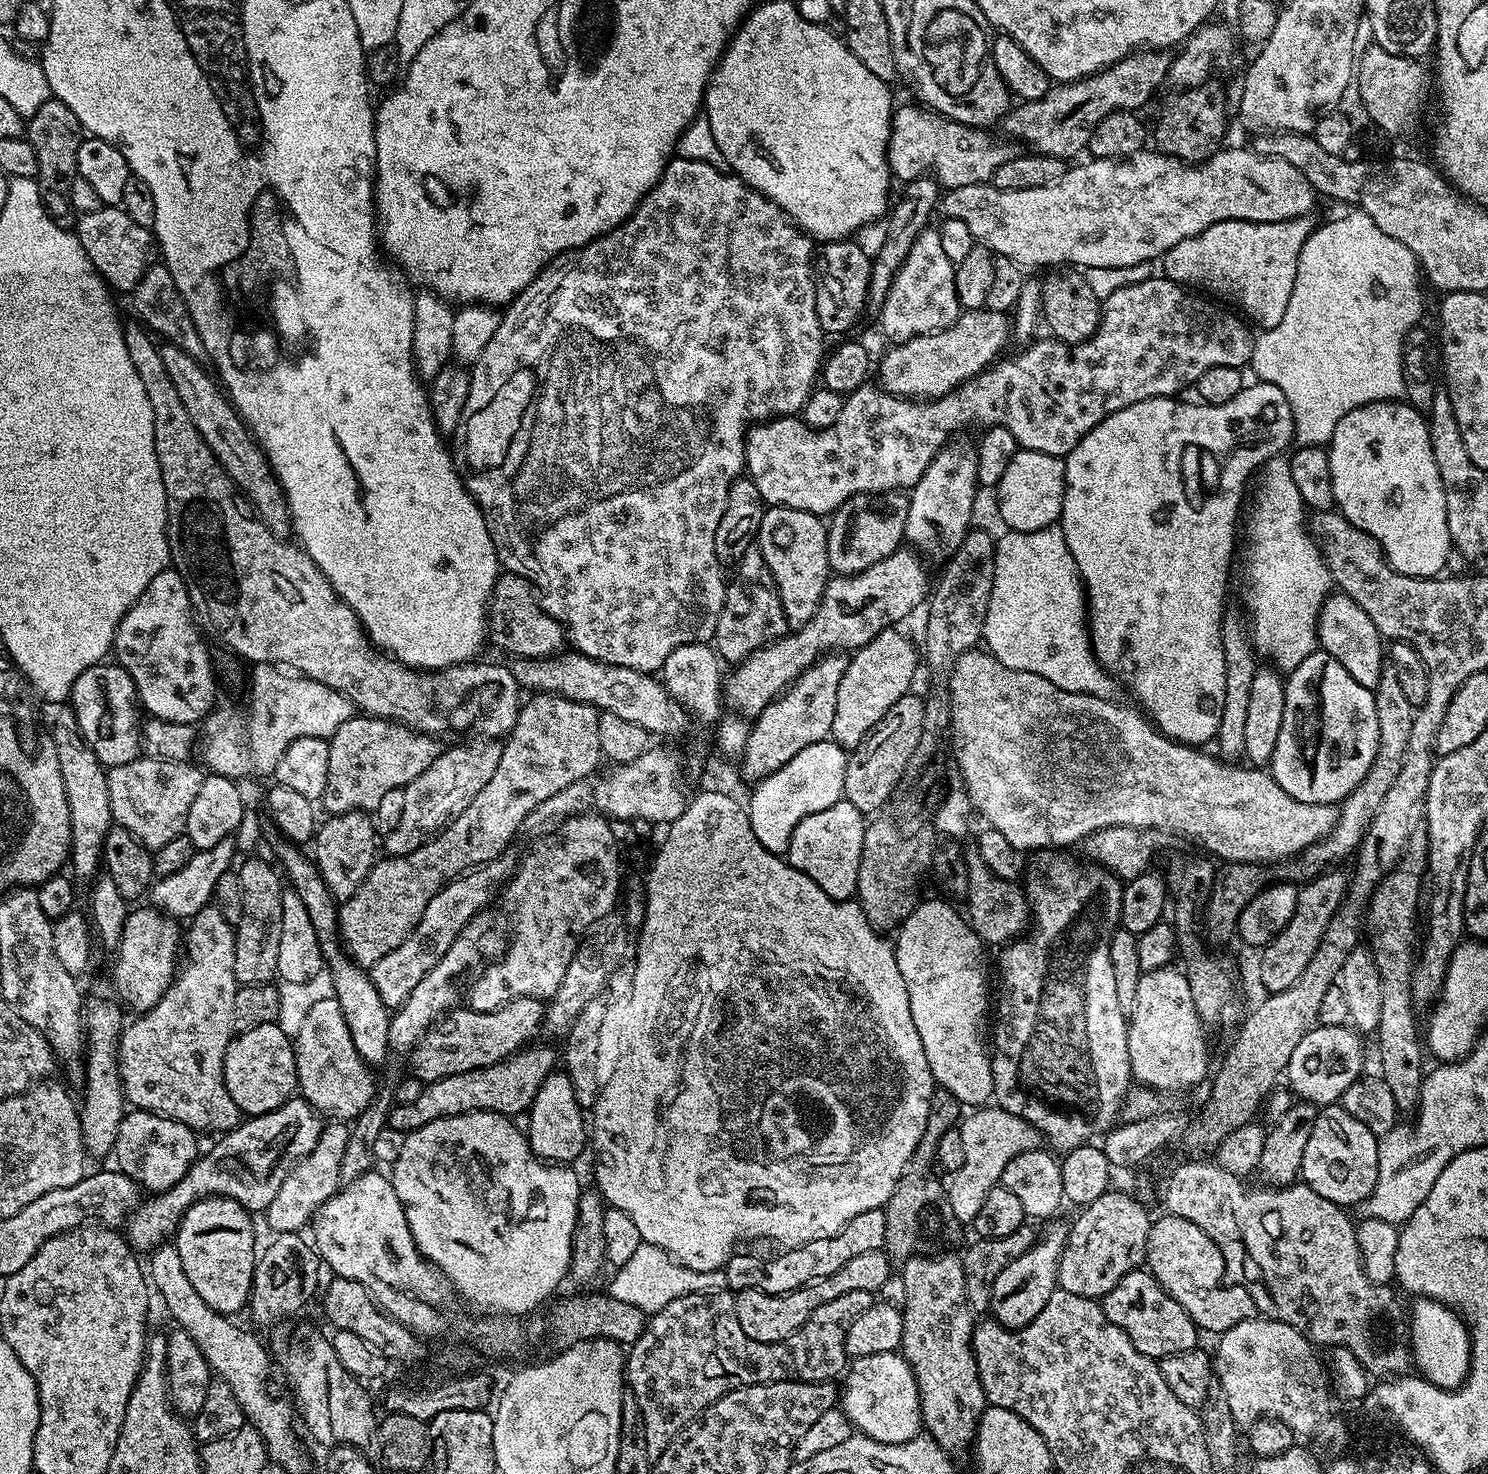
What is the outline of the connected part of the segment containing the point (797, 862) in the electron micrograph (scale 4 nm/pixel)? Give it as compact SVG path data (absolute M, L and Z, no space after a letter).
M845 799L834 802L834 806L826 806L826 810L810 814L808 818L802 818L798 826L794 826L786 859L799 872L806 874L806 878L826 890L830 898L851 900L856 895L858 862L862 858L865 827L866 816L858 810L858 806Z

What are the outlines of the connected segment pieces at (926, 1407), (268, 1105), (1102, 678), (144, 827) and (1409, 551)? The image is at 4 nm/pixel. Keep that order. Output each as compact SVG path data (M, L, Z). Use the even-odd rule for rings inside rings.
M917 1254L903 1261L902 1268L904 1268L904 1304L902 1303L904 1321L899 1351L914 1370L914 1378L920 1391L920 1419L927 1435L931 1436L945 1452L955 1454L975 1441L976 1427L980 1424L980 1415L986 1407L978 1366L972 1353L974 1313L966 1298L964 1262L959 1255Z
M279 1023L236 1032L224 1059L224 1085L245 1117L261 1116L293 1099L297 1091L296 1050Z
M1053 526L1033 532L1008 530L1003 534L1004 537L1000 536L995 541L993 589L990 590L982 637L987 651L996 656L1002 666L1038 674L1062 690L1090 694L1103 700L1113 699L1117 695L1118 684L1097 665L1096 654L1092 650L1086 589L1080 581L1074 554L1070 554L1070 546L1066 546L1064 531L1059 526Z
M137 758L126 762L126 766L107 769L113 821L130 830L130 834L150 850L166 846L170 838L185 835L186 814L190 814L190 805L205 777L205 773L197 768L192 762L182 760Z
M1399 400L1358 406L1358 410L1350 410L1350 414L1334 426L1327 454L1339 512L1354 527L1370 533L1379 542L1384 557L1394 570L1407 576L1439 577L1445 571L1444 563L1453 546L1446 526L1446 494L1442 490L1442 478L1438 478L1438 462L1434 462L1425 413Z

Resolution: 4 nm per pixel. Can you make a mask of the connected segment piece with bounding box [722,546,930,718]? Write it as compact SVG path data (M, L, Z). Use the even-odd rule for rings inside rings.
M901 546L894 554L874 562L866 570L862 570L853 576L833 575L829 579L826 590L822 594L822 602L810 618L810 622L800 625L799 628L789 631L788 635L773 644L767 644L764 648L754 650L745 660L739 661L732 673L727 673L722 684L722 696L733 713L744 718L755 718L759 716L764 707L771 700L776 699L807 670L815 660L819 660L822 654L831 653L833 650L855 650L866 642L870 642L882 630L899 625L899 620L904 620L920 603L925 603L930 592L930 582L928 586L928 572L924 569L924 564L911 547Z

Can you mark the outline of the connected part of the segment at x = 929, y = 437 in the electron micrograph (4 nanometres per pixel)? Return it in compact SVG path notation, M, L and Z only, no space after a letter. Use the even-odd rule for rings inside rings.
M1153 274L1148 280L1136 282L1134 286L1122 286L1122 290L1114 290L1114 294L1110 294L1110 298L1102 301L1100 328L1092 336L1091 340L1084 340L1080 344L1067 345L1055 338L1047 338L1048 340L1037 339L1035 342L1021 347L1024 349L1017 356L1012 356L1009 360L1001 359L999 362L993 363L985 368L979 376L975 376L973 380L966 381L960 387L946 393L945 396L939 396L936 400L918 400L895 396L885 392L883 388L875 383L869 382L863 384L858 390L847 393L842 406L842 414L838 414L838 422L834 422L834 426L814 429L809 424L804 423L799 415L777 416L771 420L753 423L747 431L744 441L744 461L746 463L747 475L754 482L754 486L758 486L758 494L764 500L765 505L774 508L806 510L810 514L824 518L840 508L842 502L846 502L850 497L857 496L863 492L910 490L922 478L922 474L930 466L932 459L940 453L941 448L945 447L957 434L960 434L963 428L968 428L971 424L980 424L979 426L1001 424L1006 426L1006 430L1010 430L1010 434L1014 434L1017 445L1021 449L1029 448L1039 452L1054 452L1057 456L1063 458L1068 455L1070 450L1074 450L1074 446L1078 446L1078 442L1085 434L1090 430L1094 430L1094 426L1098 426L1098 422L1102 422L1110 414L1114 414L1126 406L1134 406L1134 402L1142 402L1155 396L1179 397L1183 393L1180 391L1187 384L1188 387L1195 385L1196 380L1202 378L1202 374L1206 374L1206 370L1210 370L1210 366L1234 366L1235 368L1243 369L1245 366L1251 365L1252 351L1256 345L1254 332L1251 332L1238 317L1231 316L1230 313L1223 312L1222 309L1215 308L1214 305L1207 304L1204 300L1200 300L1196 304L1196 300L1191 294L1193 293L1183 284L1176 284L1174 281L1168 280L1163 274Z

